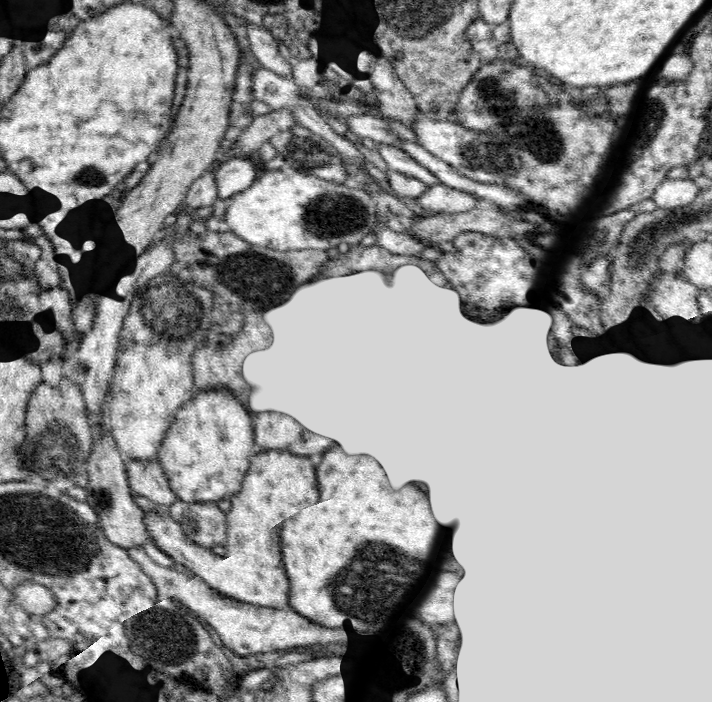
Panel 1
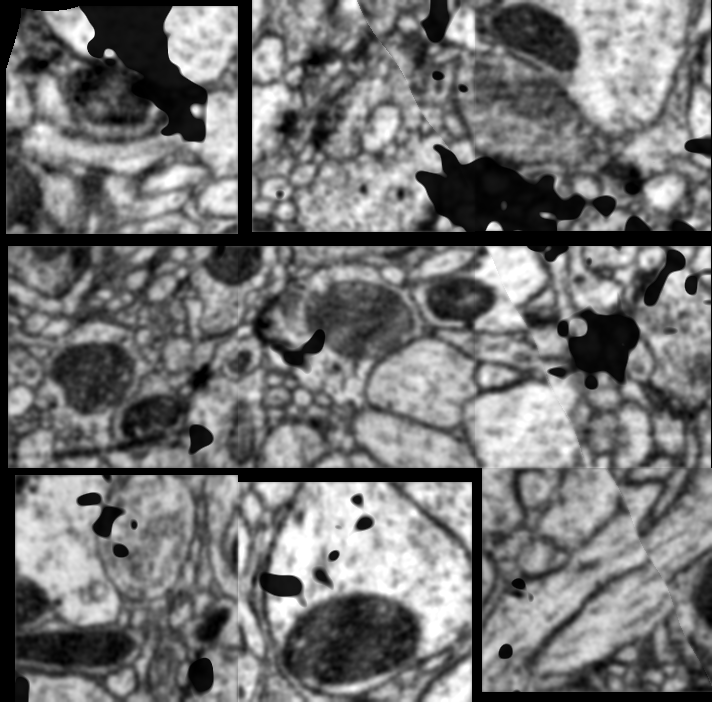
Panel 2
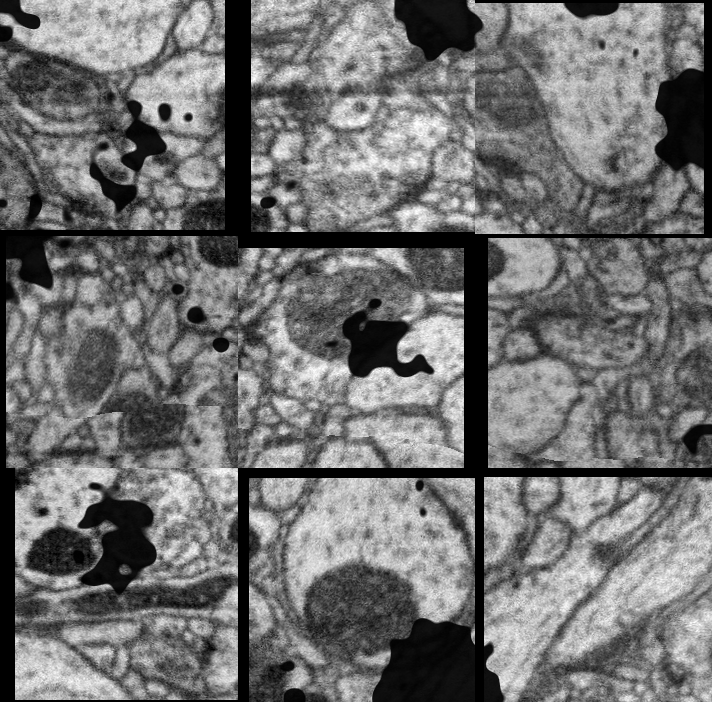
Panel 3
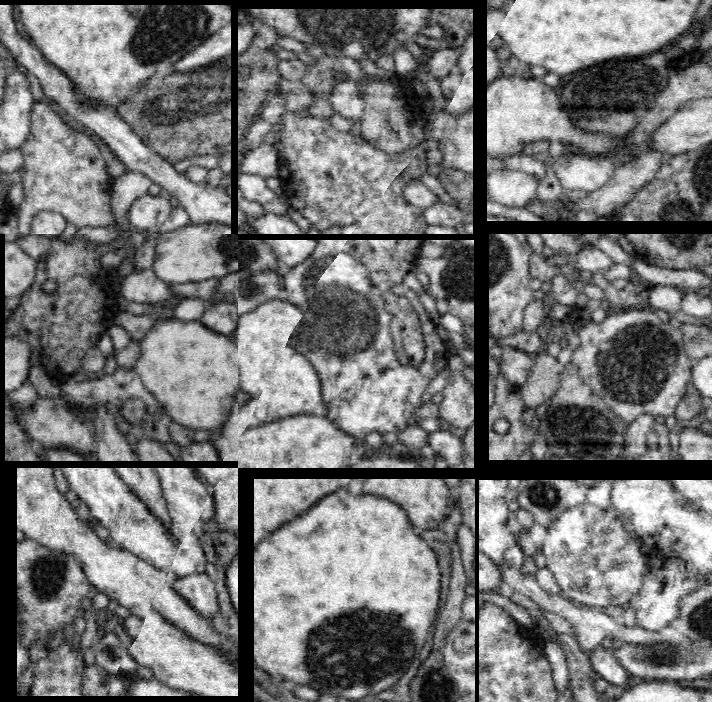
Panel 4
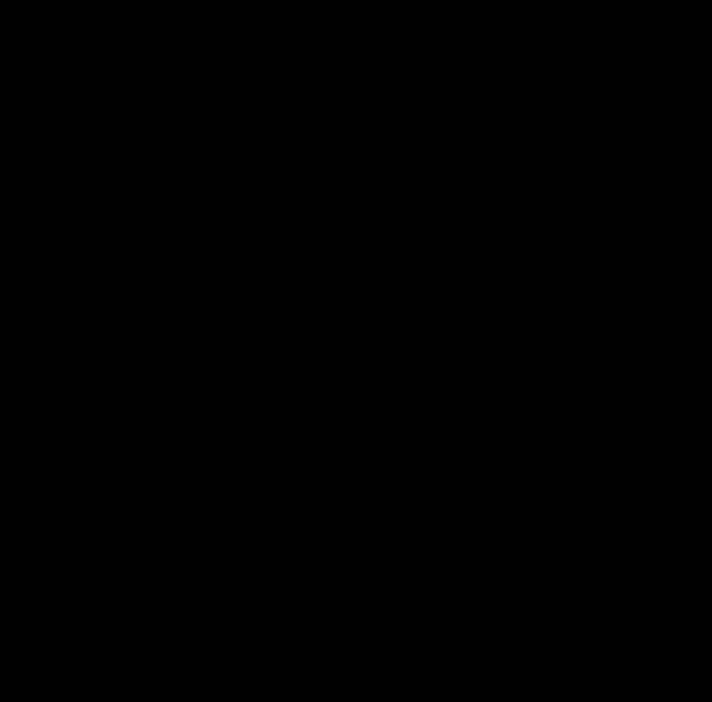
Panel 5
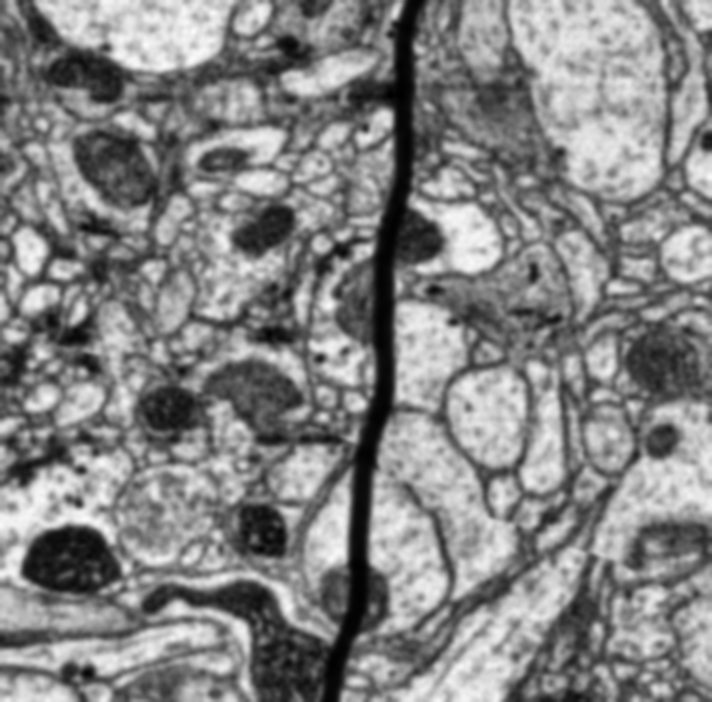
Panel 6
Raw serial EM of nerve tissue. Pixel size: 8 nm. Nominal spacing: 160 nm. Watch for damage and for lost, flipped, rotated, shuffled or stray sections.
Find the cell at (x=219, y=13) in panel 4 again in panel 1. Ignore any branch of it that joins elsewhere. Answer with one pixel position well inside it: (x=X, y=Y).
(x=66, y=148)

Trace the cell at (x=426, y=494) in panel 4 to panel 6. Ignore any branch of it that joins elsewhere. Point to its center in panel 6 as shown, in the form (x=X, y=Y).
(x=299, y=476)

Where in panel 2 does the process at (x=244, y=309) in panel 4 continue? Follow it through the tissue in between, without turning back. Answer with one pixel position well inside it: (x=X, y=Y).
(x=542, y=341)

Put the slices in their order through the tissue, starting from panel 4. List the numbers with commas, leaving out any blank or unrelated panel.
4, 2, 3, 6, 1

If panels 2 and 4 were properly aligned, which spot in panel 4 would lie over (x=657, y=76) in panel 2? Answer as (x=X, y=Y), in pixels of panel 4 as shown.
(x=57, y=84)

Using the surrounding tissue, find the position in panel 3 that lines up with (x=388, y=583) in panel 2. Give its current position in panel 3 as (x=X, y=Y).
(x=399, y=568)

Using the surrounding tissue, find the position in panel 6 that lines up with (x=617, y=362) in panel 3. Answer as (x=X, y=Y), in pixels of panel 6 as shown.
(x=574, y=353)

